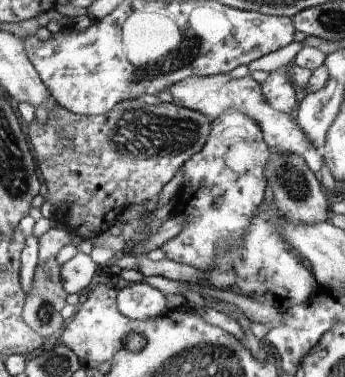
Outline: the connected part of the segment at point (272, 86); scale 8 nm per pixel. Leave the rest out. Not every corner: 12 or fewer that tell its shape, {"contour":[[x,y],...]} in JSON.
{"contour":[[290,67],[270,73],[264,96],[276,110],[295,114],[298,92]]}

